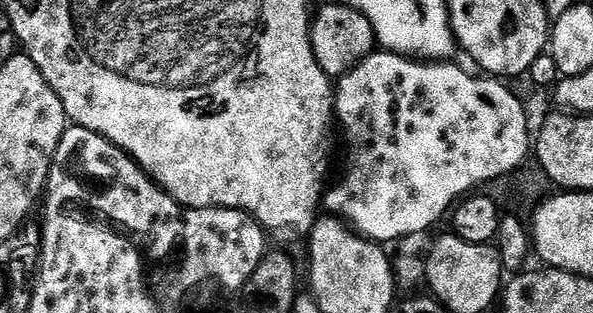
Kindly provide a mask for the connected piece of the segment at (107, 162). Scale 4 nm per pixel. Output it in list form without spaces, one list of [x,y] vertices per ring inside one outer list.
[[[77,125],[67,128],[64,134],[66,145],[82,145],[82,153],[84,153],[84,165],[92,175],[114,175],[118,173],[118,181],[114,183],[114,189],[110,191],[112,197],[112,213],[118,213],[120,221],[132,221],[130,227],[144,231],[144,223],[136,223],[136,221],[162,221],[160,217],[170,217],[176,215],[177,209],[181,204],[175,202],[166,191],[162,190],[157,183],[135,163],[134,159],[127,154],[126,151],[119,149],[115,143],[107,141],[102,135],[92,130],[86,130]]]

